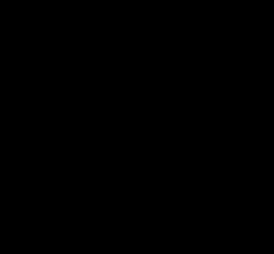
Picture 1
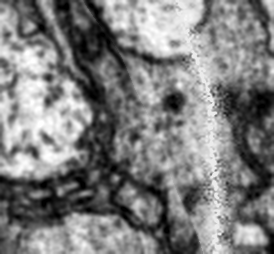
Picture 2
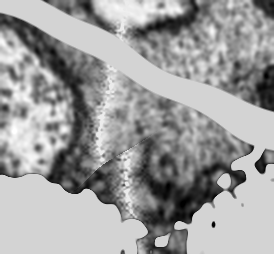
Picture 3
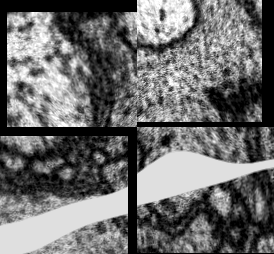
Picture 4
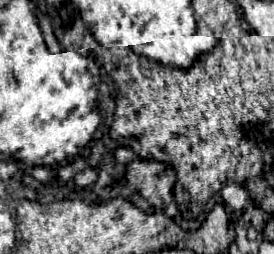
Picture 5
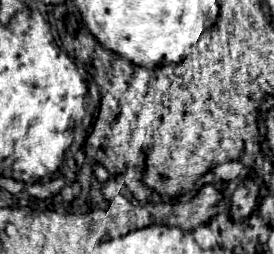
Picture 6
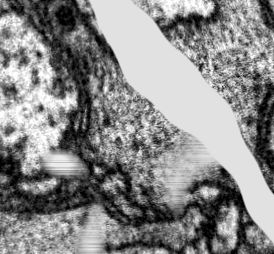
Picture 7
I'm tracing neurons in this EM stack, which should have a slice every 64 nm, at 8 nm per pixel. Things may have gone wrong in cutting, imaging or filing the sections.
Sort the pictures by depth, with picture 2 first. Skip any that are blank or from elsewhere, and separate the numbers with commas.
2, 5, 4, 6, 7, 3

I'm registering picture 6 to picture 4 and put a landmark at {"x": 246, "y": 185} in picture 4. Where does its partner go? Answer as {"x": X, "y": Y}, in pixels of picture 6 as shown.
{"x": 255, "y": 165}

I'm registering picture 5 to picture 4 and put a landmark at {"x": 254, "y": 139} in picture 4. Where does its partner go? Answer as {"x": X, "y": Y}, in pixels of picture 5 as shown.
{"x": 270, "y": 153}

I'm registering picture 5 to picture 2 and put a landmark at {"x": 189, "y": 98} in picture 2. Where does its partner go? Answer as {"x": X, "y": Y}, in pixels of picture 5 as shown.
{"x": 205, "y": 114}

